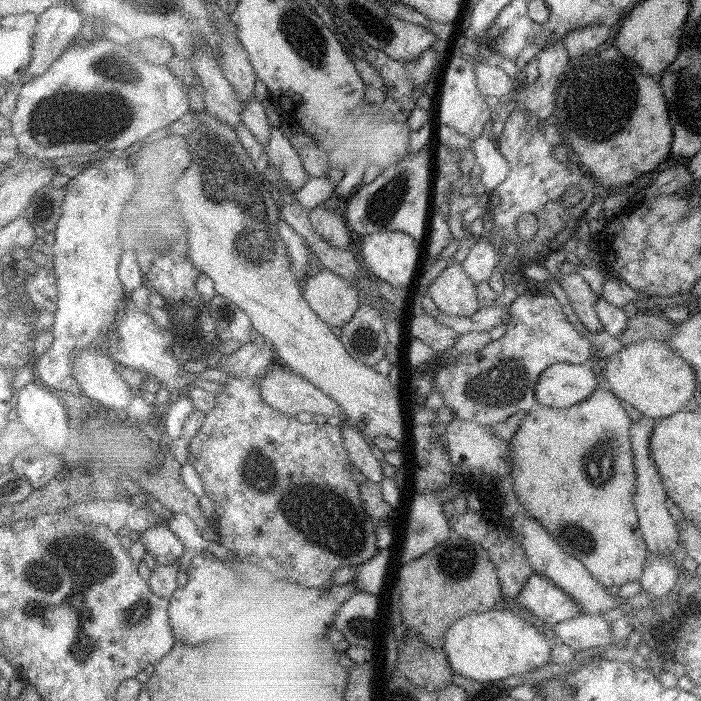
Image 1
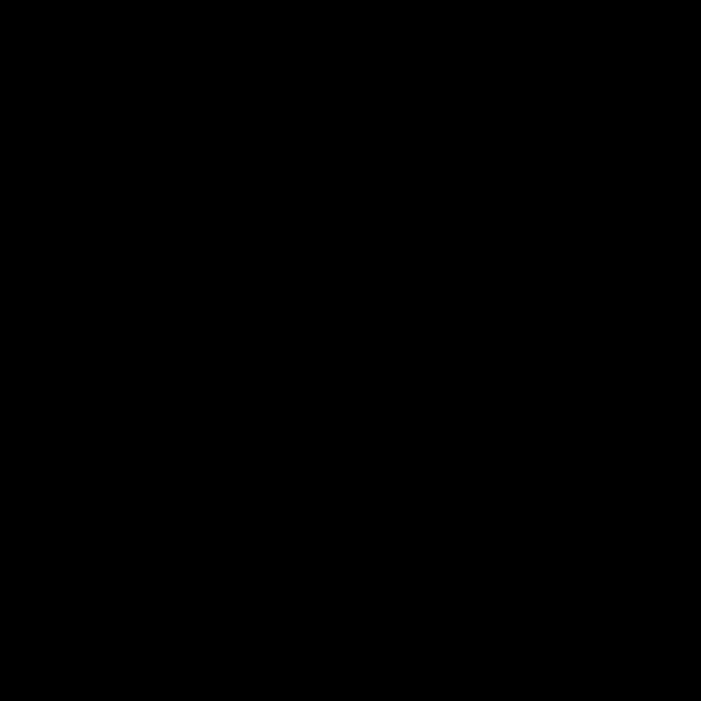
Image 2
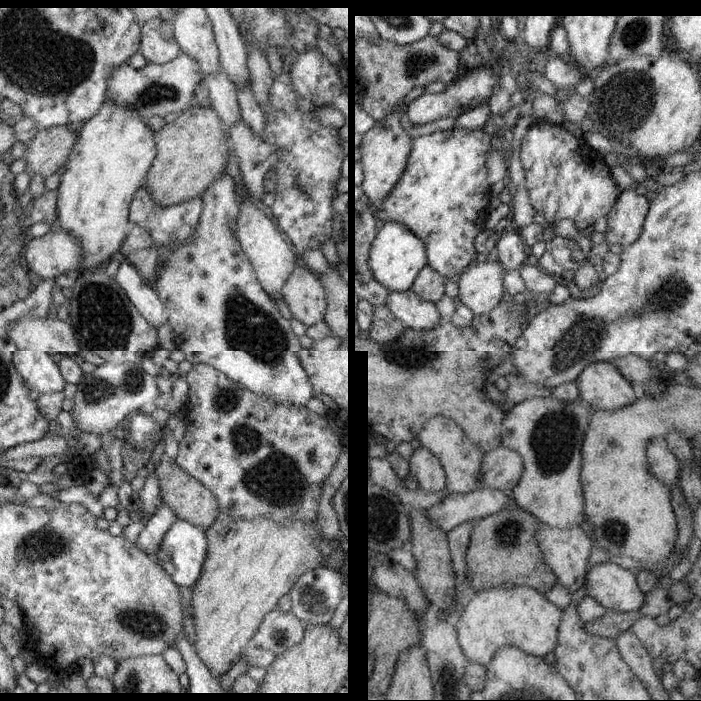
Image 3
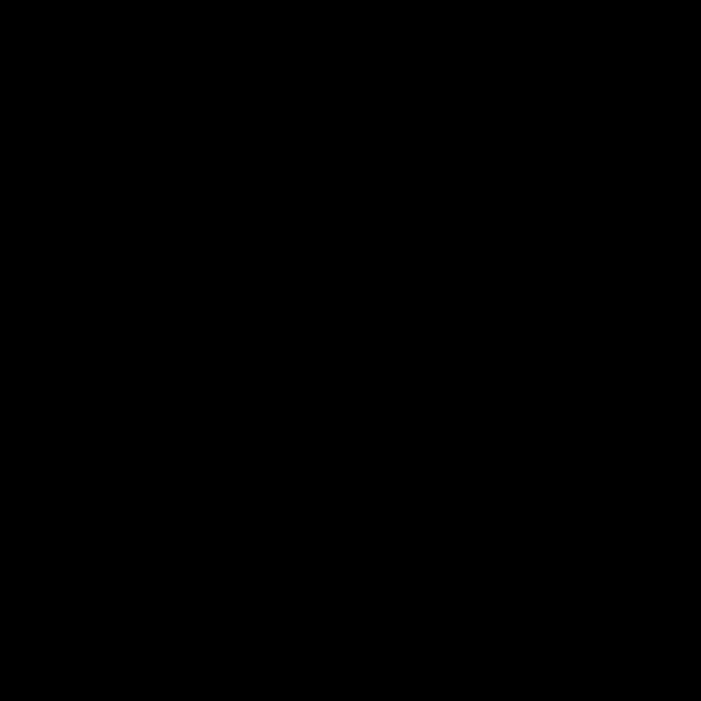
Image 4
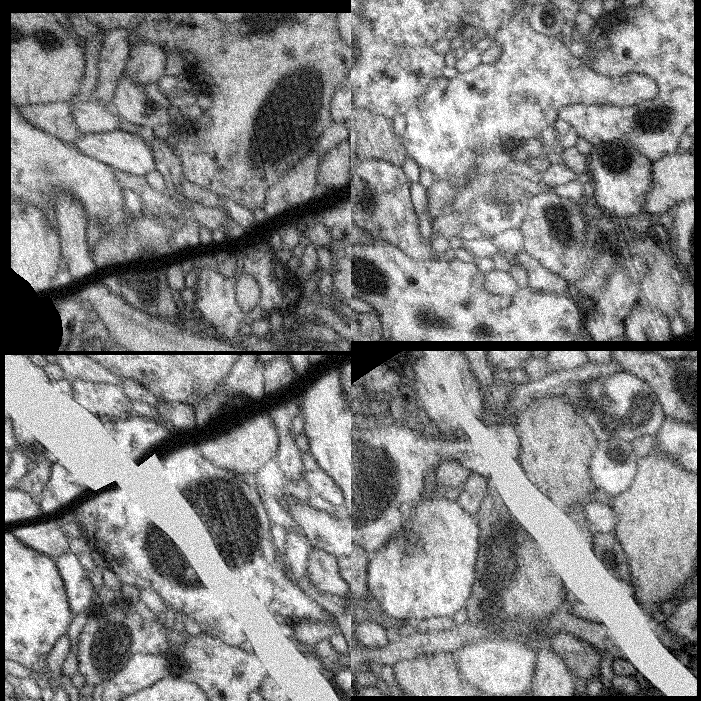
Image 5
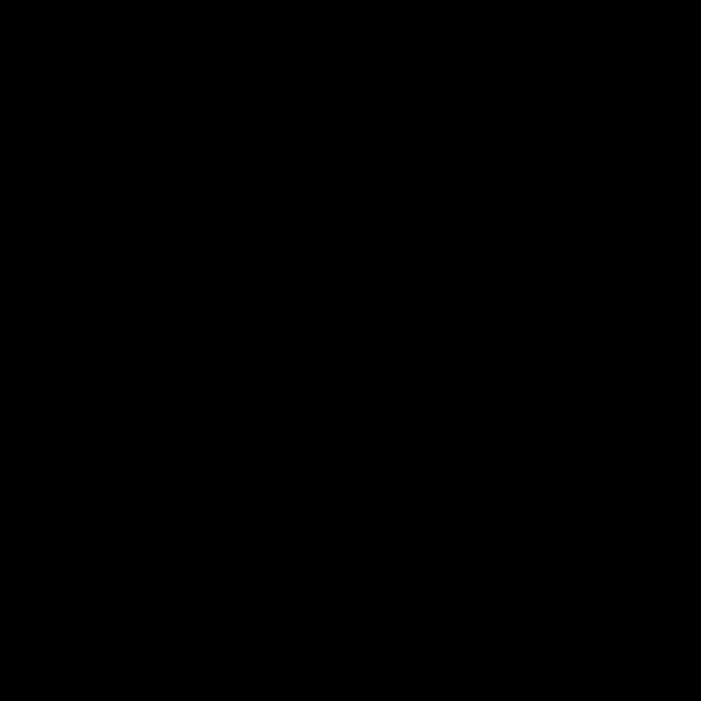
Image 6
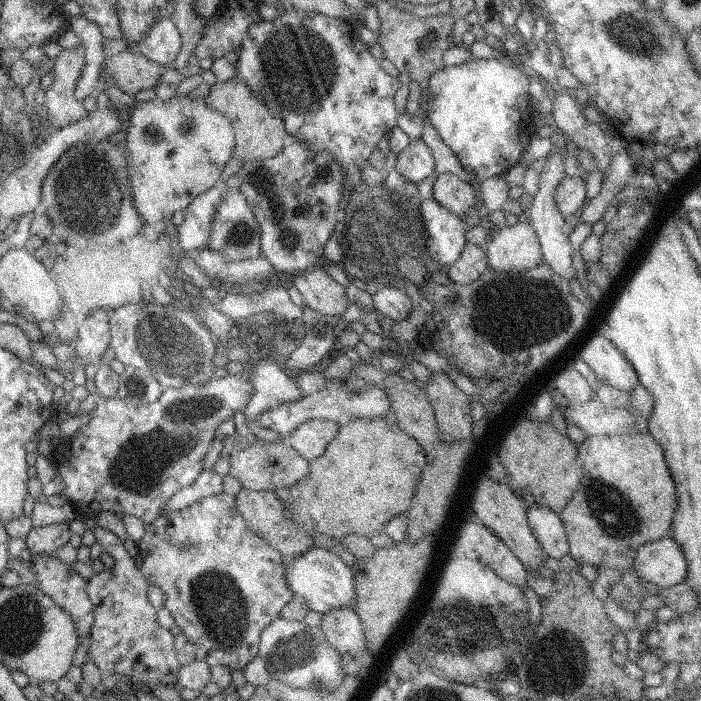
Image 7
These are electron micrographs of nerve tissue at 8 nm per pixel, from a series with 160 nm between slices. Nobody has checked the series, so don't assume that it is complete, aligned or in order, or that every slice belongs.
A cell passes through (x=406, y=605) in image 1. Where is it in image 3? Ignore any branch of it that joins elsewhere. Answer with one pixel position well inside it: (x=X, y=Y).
(x=504, y=552)

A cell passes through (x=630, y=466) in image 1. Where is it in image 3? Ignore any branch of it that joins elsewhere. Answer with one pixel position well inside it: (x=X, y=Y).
(x=633, y=515)

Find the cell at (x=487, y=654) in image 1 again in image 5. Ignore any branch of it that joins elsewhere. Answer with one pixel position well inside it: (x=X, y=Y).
(x=430, y=569)

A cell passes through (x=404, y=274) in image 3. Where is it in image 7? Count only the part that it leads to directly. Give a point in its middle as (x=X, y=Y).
(x=447, y=236)

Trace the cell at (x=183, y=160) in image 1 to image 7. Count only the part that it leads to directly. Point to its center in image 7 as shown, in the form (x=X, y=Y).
(x=260, y=135)

